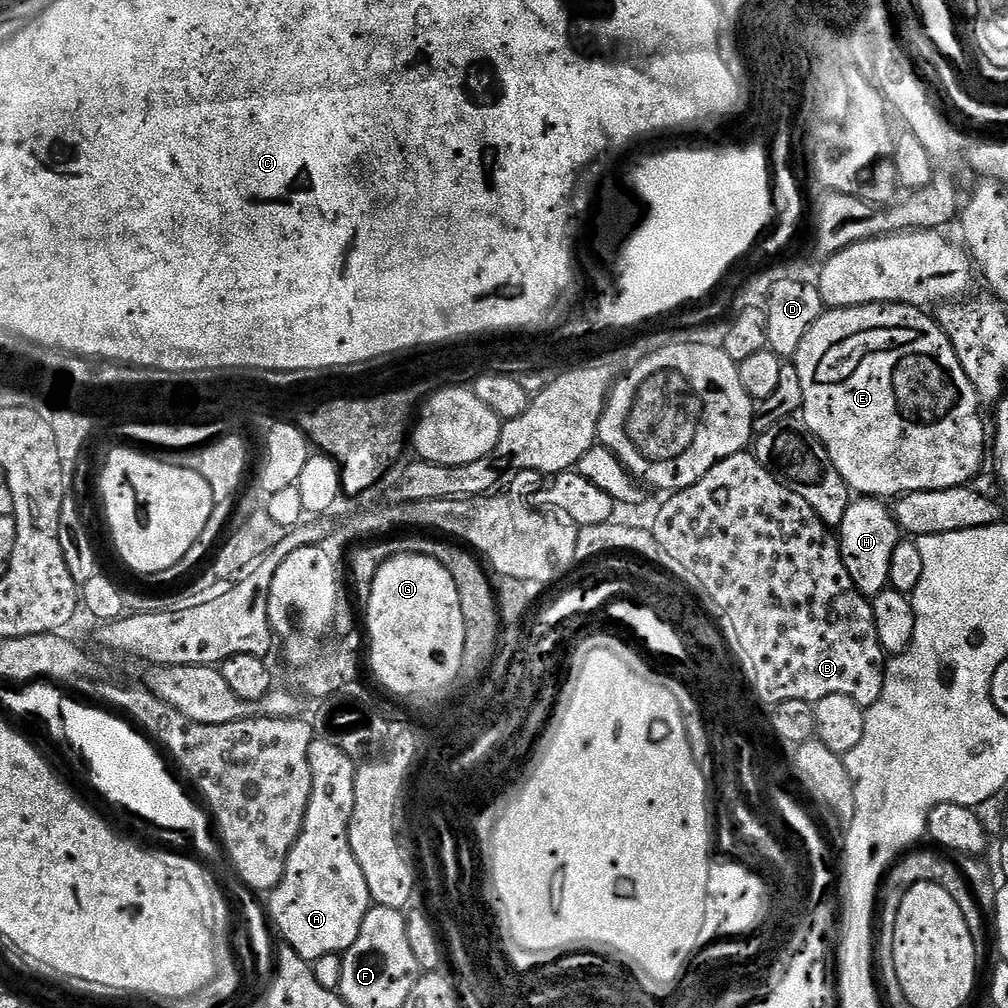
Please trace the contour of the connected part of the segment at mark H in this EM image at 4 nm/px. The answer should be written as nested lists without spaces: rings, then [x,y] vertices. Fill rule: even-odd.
[[[856,498],[846,510],[838,529],[838,539],[842,550],[842,562],[850,570],[854,586],[863,596],[869,598],[878,595],[883,588],[889,587],[890,562],[894,558],[894,546],[902,539],[900,528],[891,507],[888,508],[880,498]]]

